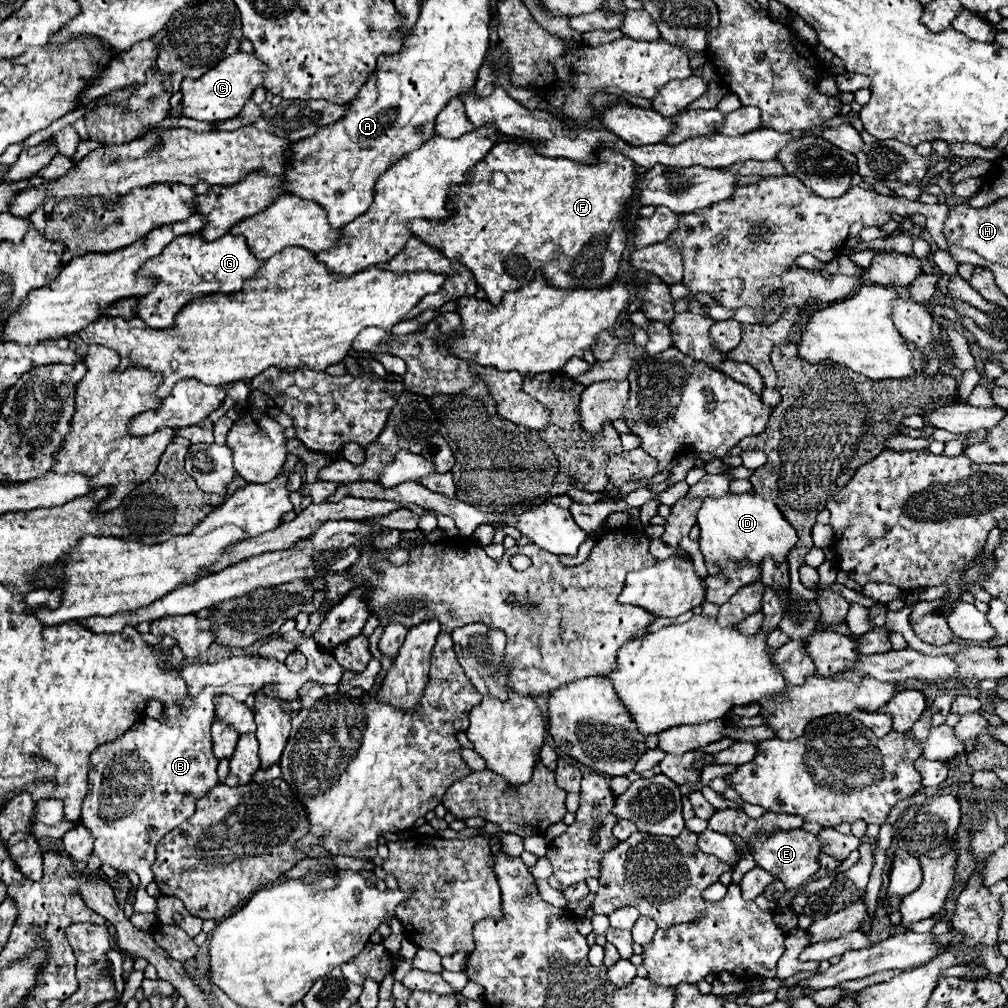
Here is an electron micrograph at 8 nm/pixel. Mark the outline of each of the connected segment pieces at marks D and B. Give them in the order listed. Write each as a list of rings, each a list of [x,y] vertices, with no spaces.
[[[728,493],[724,497],[706,497],[698,509],[698,527],[700,527],[700,551],[706,561],[726,567],[730,559],[734,561],[752,561],[762,563],[766,555],[772,555],[778,563],[786,559],[790,547],[798,541],[796,531],[786,523],[774,501],[764,499],[762,495],[748,493]]]
[[[298,631],[290,635],[290,641],[298,643],[298,649],[306,655],[308,665],[306,671],[296,675],[286,669],[284,663],[278,663],[276,659],[266,659],[266,657],[228,657],[218,663],[196,663],[196,665],[184,665],[180,669],[182,679],[186,681],[190,695],[186,699],[186,707],[178,711],[178,707],[166,707],[162,719],[148,719],[144,717],[138,721],[122,739],[110,741],[94,751],[90,757],[90,771],[88,771],[88,795],[82,803],[82,817],[80,823],[92,833],[94,837],[94,855],[104,865],[110,865],[118,873],[134,871],[140,877],[142,887],[154,881],[154,849],[156,843],[170,833],[174,827],[184,823],[188,817],[194,815],[196,811],[196,801],[204,797],[214,785],[218,785],[218,775],[216,775],[216,765],[218,759],[212,753],[212,743],[210,743],[210,725],[214,721],[214,703],[212,699],[220,693],[226,693],[234,697],[236,701],[246,701],[248,695],[254,695],[260,689],[266,689],[266,693],[278,695],[286,701],[298,699],[298,689],[306,681],[316,681],[320,685],[336,685],[342,677],[342,667],[336,663],[336,659],[330,653],[320,651],[316,641],[312,637],[300,639]]]

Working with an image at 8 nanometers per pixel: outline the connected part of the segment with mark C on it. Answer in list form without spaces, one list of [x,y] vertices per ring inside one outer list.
[[[238,51],[238,53],[222,59],[200,79],[182,81],[184,115],[198,119],[198,121],[226,121],[226,119],[236,117],[244,109],[244,105],[252,99],[254,89],[264,85],[266,73],[268,73],[268,65],[264,61],[260,61],[254,53]]]

